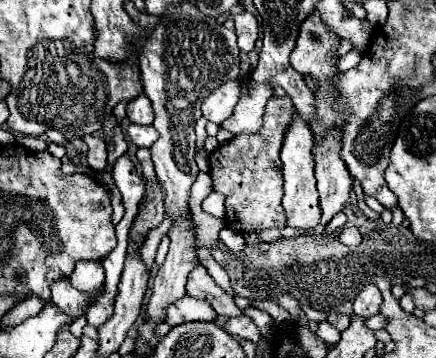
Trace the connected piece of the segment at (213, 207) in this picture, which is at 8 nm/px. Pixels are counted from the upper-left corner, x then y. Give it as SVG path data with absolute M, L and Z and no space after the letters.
M212 191L204 201L202 201L202 209L214 217L224 217L224 195Z

